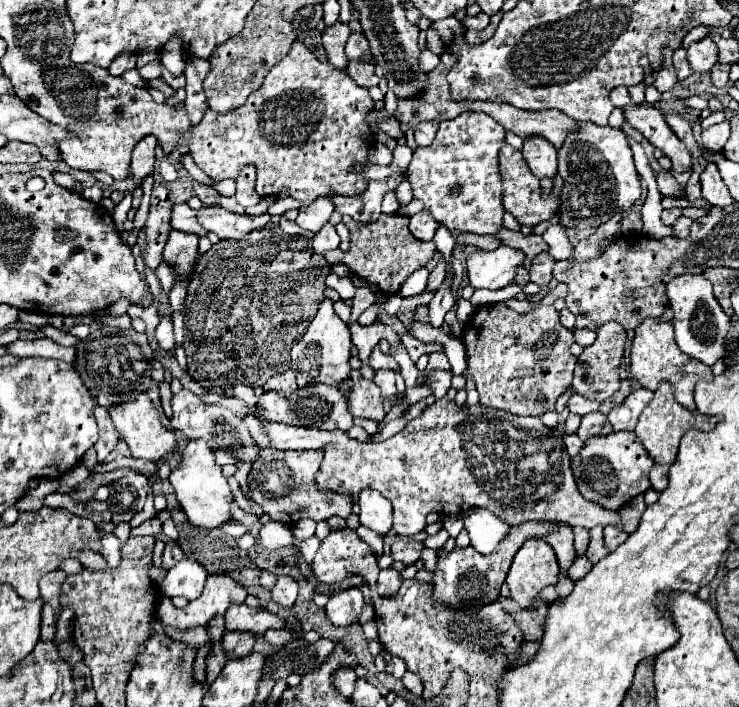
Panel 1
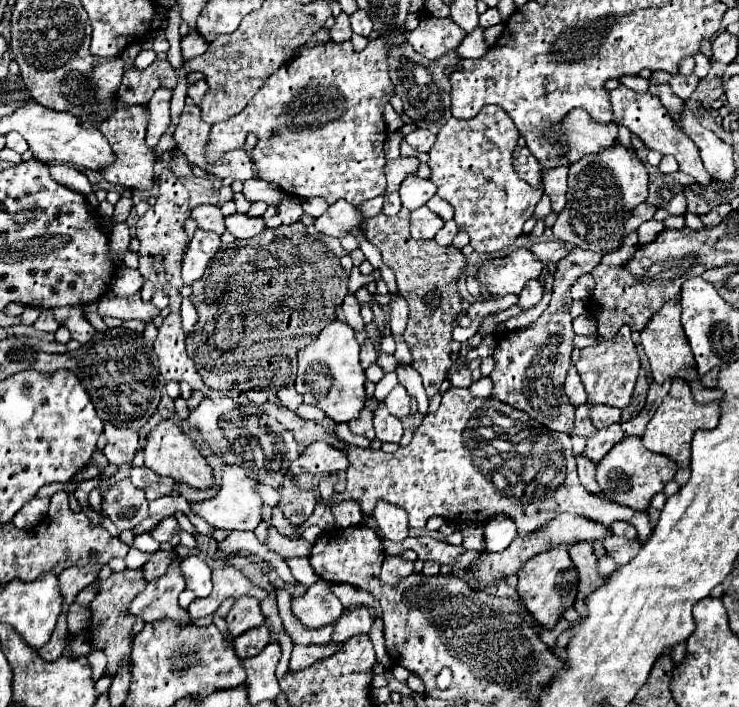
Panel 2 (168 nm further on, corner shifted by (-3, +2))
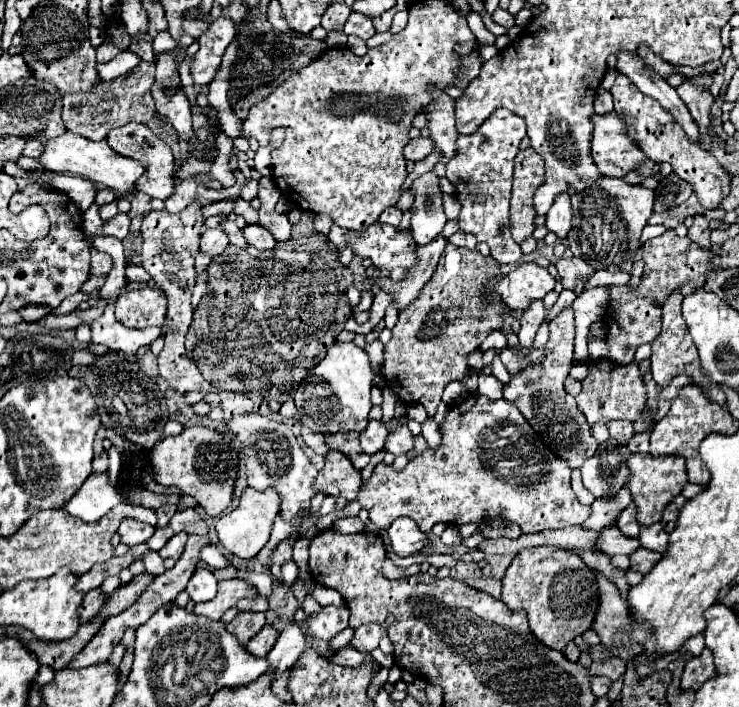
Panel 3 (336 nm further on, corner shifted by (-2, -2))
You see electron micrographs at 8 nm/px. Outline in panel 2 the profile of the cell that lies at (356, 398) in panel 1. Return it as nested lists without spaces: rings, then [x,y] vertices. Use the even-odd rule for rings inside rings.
[[[379,403],[377,411],[375,411],[375,417],[373,417],[373,425],[375,425],[375,433],[377,433],[377,439],[379,441],[389,441],[389,443],[399,443],[401,441],[401,435],[403,435],[403,425],[397,417],[393,417],[385,403]]]

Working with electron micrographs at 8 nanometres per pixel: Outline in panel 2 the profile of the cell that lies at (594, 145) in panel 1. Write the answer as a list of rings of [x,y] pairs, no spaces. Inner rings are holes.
[[[621,143],[611,149],[603,149],[599,155],[585,157],[583,161],[569,165],[569,191],[567,207],[553,225],[553,235],[561,241],[575,241],[575,247],[613,253],[621,247],[625,237],[625,221],[633,209],[647,199],[647,169],[641,159],[625,149]]]

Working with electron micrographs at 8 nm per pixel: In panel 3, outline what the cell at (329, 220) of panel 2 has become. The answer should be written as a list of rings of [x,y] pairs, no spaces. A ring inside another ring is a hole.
[[[380,221],[372,223],[362,233],[348,231],[346,241],[354,255],[372,259],[380,271],[392,271],[396,267],[406,269],[414,265],[414,249],[410,247],[412,237]]]

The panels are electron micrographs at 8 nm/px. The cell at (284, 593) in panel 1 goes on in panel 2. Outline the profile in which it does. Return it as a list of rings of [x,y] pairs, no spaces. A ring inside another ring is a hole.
[[[319,579],[313,583],[305,595],[293,599],[293,613],[307,629],[321,629],[337,621],[343,613],[341,601],[329,591],[329,583]]]

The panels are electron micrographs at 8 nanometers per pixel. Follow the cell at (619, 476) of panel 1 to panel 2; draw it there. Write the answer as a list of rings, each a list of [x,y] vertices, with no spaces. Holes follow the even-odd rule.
[[[625,437],[607,453],[601,463],[597,463],[597,481],[607,493],[607,497],[635,511],[647,511],[647,505],[651,505],[651,497],[663,491],[663,487],[673,481],[673,477],[675,461],[671,461],[671,457],[667,455],[651,453],[639,437]]]

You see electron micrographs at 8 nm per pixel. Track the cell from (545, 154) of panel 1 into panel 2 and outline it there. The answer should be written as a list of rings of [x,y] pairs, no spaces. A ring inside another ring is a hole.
[[[563,159],[559,167],[555,167],[555,169],[545,169],[545,171],[543,171],[545,195],[549,195],[549,199],[551,199],[551,211],[555,211],[557,215],[565,209],[567,167],[569,167],[569,163]]]

